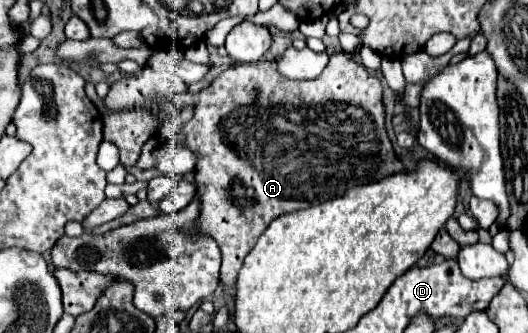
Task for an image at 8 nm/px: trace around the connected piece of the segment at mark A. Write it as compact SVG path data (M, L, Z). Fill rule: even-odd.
M338 50L338 52L330 54L330 62L324 68L322 76L318 76L316 80L306 80L306 82L296 82L296 80L292 82L292 80L282 78L278 74L278 70L276 70L276 66L274 66L272 60L260 60L260 62L254 62L254 64L234 64L228 70L224 70L208 90L202 90L198 94L192 94L192 92L176 94L170 102L166 102L164 98L158 98L158 104L154 108L126 108L126 110L114 110L114 112L110 112L108 116L104 116L104 128L102 128L104 140L110 140L112 144L116 144L118 150L120 150L120 164L126 166L126 168L132 168L136 164L136 160L140 156L140 148L146 144L146 140L152 138L154 134L158 134L166 122L170 122L172 118L180 116L180 112L186 106L192 106L194 114L182 126L182 130L180 130L180 142L182 142L182 146L186 146L188 150L192 150L198 156L194 186L196 186L196 196L198 196L198 202L200 202L200 216L190 226L190 234L192 236L210 236L210 238L214 238L218 242L218 246L222 250L222 274L220 274L220 282L224 284L224 292L228 296L234 296L236 294L236 276L238 276L238 272L242 268L244 258L248 256L248 252L258 242L260 234L266 230L266 226L276 216L282 216L282 214L288 214L288 212L294 212L294 210L302 210L302 208L308 208L312 204L320 204L324 200L330 200L334 196L344 194L352 186L370 184L374 180L382 180L388 174L394 174L394 172L402 172L404 170L404 166L396 158L394 150L390 150L392 144L390 144L390 140L386 136L386 130L384 130L384 104L382 104L380 78L376 74L368 72L368 68L356 60L356 54L354 52Z

